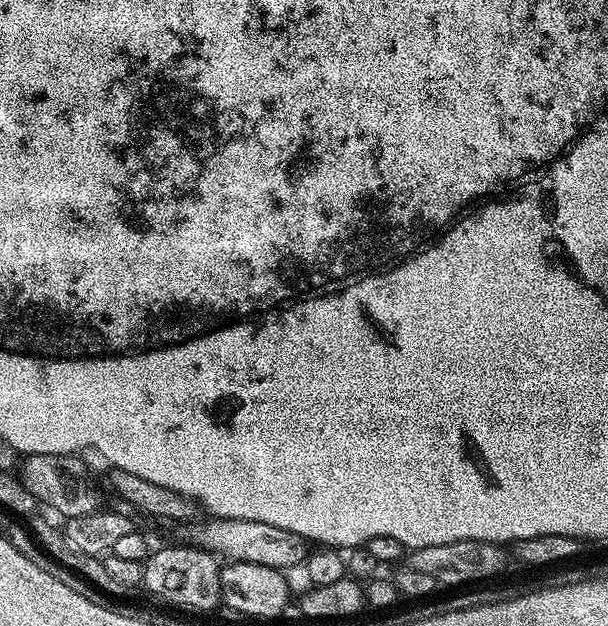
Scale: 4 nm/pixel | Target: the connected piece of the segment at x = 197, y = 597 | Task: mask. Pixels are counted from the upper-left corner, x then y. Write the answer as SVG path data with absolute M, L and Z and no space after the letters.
M191 544L184 546L164 546L161 550L153 549L142 566L142 586L145 586L156 598L169 602L172 606L185 606L188 610L212 610L221 605L220 567L221 563L207 551Z

